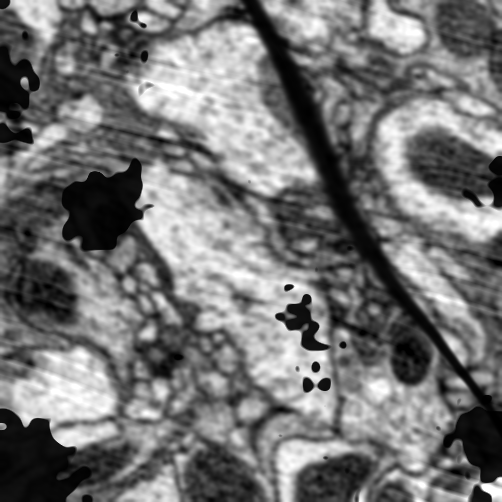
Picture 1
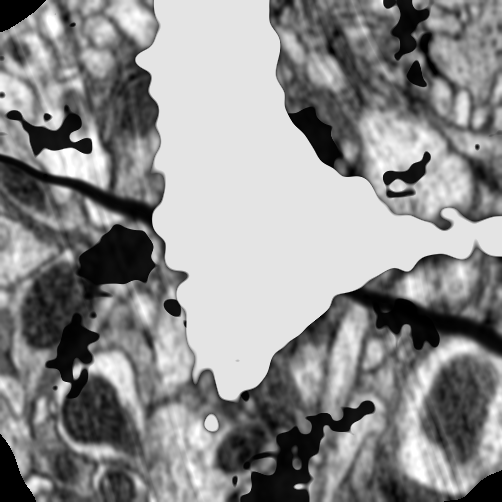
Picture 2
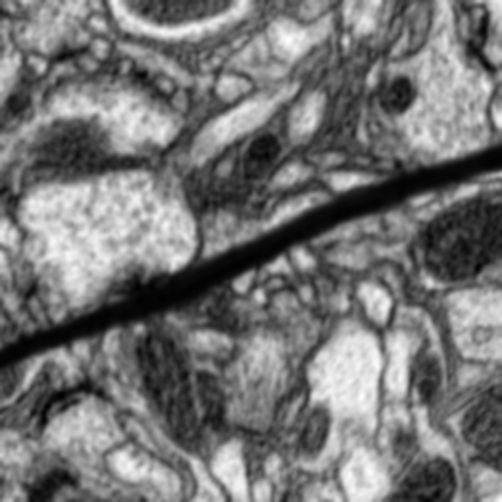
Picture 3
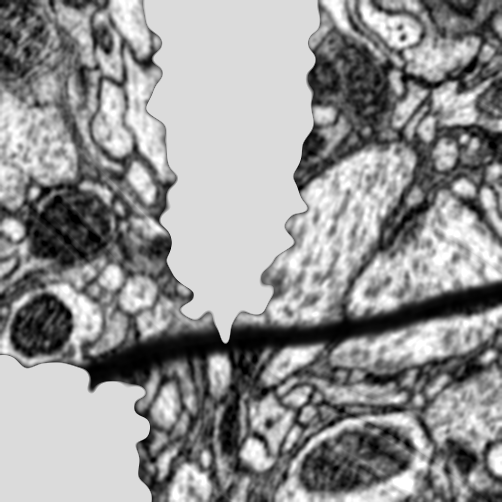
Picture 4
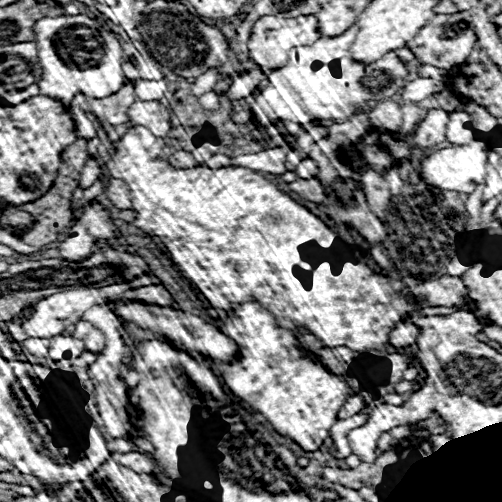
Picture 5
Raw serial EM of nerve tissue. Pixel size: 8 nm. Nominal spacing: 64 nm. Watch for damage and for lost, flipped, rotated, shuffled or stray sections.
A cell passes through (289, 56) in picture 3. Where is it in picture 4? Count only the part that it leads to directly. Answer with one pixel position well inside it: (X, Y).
(252, 453)

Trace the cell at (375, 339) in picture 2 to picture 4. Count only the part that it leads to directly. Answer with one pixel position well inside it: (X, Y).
(299, 397)

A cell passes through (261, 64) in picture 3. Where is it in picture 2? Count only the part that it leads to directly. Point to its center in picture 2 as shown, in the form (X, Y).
(383, 380)

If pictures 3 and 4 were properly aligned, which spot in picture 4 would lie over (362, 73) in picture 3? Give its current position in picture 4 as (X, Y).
(184, 414)

